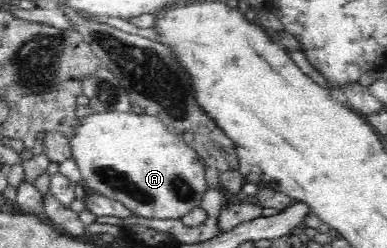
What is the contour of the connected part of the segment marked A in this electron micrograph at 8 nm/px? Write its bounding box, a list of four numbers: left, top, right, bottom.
[68,109,209,220]

